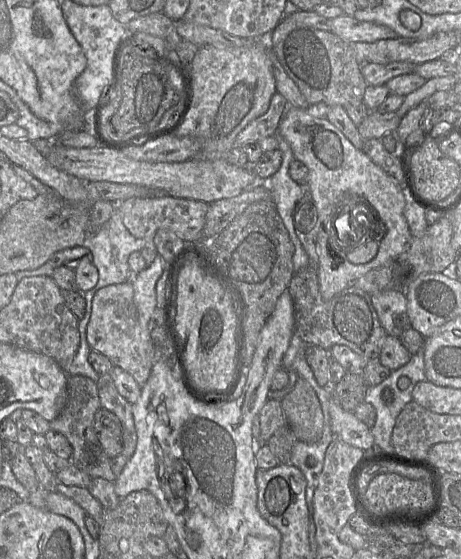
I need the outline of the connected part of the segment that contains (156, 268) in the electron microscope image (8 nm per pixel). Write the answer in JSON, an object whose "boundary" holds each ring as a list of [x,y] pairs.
{"boundary":[[[158,254],[151,265],[133,276],[131,281],[134,288],[134,303],[141,325],[149,324],[157,307],[156,283],[163,271],[167,270],[168,274],[170,269],[171,261],[166,262]]]}

